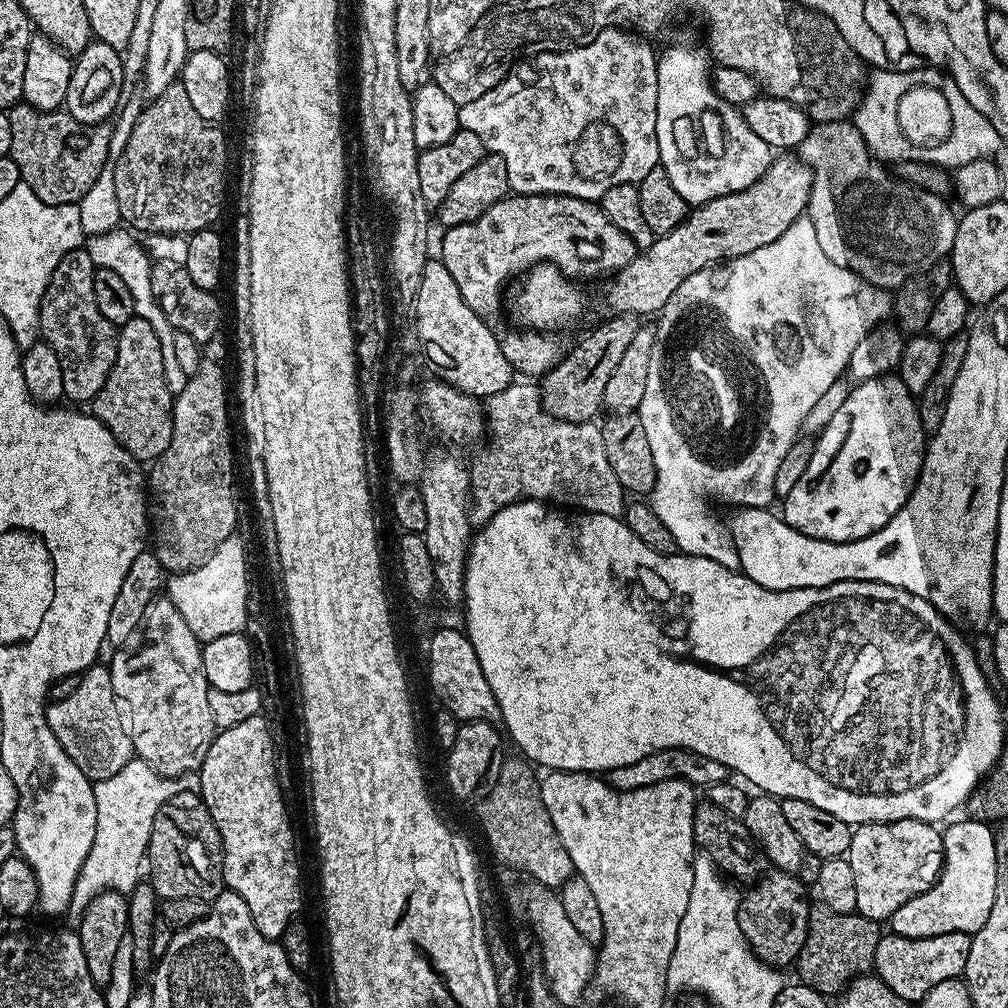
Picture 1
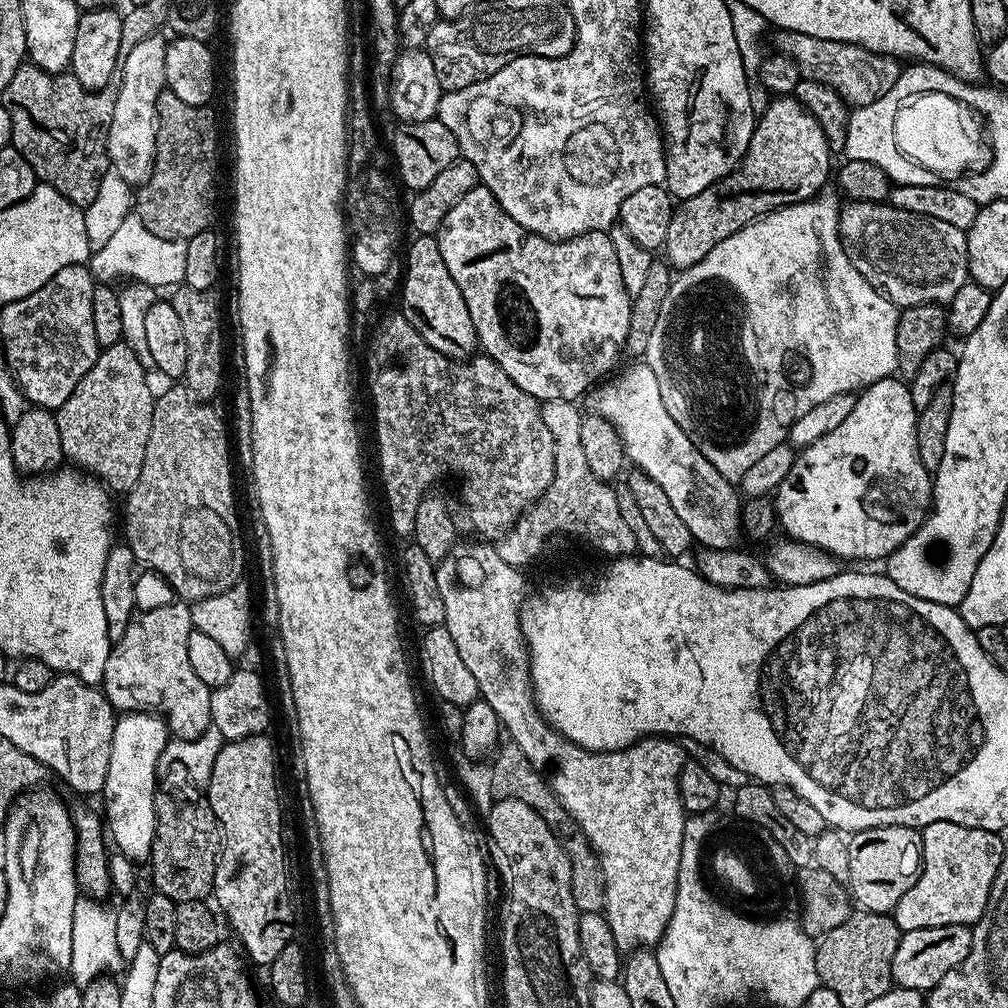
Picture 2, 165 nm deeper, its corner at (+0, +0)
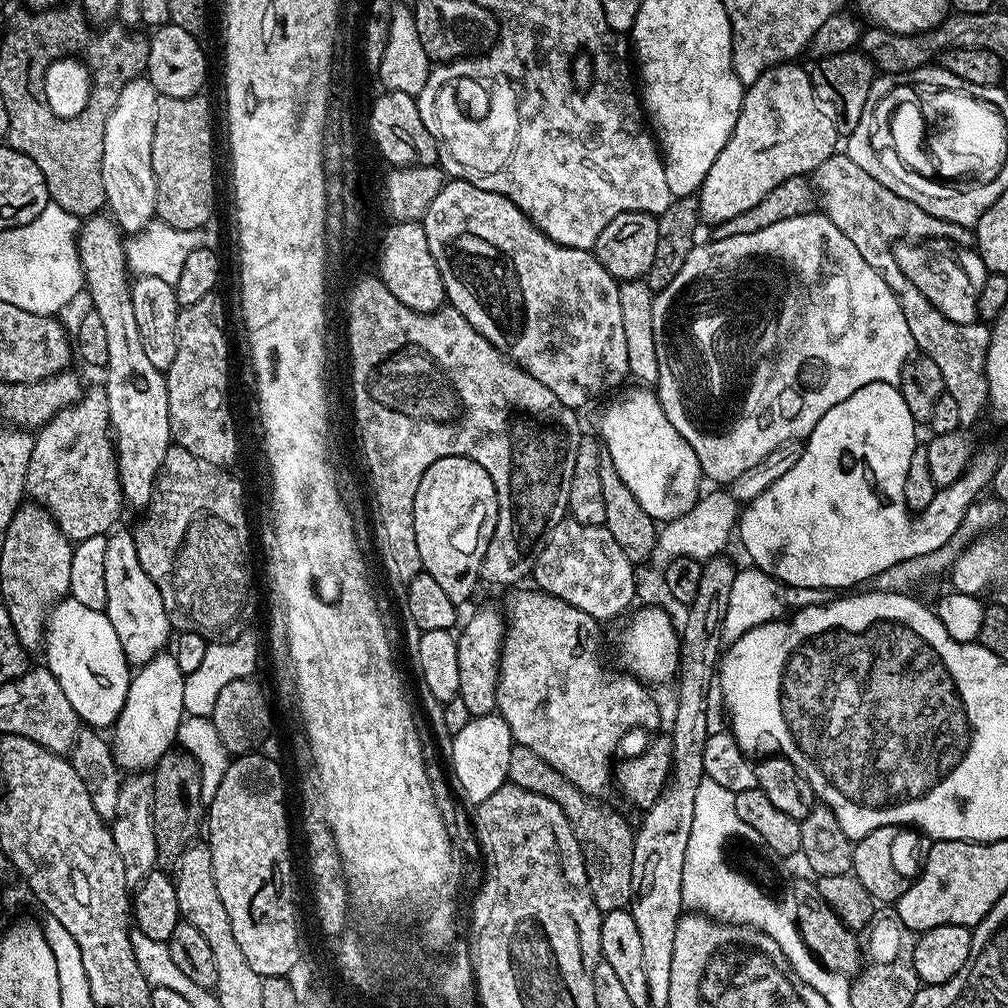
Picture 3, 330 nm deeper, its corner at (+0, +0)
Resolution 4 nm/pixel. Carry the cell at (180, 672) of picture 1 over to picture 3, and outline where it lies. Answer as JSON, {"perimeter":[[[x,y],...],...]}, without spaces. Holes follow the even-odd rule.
{"perimeter":[[[122,524],[117,525],[107,537],[105,579],[105,612],[122,643],[123,653],[129,665],[144,665],[167,647],[165,644],[172,636],[171,620],[157,586],[150,581],[150,576],[138,561],[135,535]]]}

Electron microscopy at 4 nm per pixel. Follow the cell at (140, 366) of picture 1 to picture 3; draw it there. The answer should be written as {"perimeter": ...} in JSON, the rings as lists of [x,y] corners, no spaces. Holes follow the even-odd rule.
{"perimeter":[[[99,387],[92,388],[83,393],[76,403],[63,408],[58,414],[54,414],[50,418],[50,422],[45,424],[43,428],[35,433],[35,440],[33,442],[33,453],[30,454],[29,470],[27,475],[26,492],[33,501],[40,502],[46,505],[49,512],[56,520],[56,525],[64,531],[64,535],[73,542],[79,542],[86,538],[94,538],[95,536],[104,536],[119,521],[120,507],[125,507],[126,501],[124,499],[124,491],[120,485],[120,471],[116,465],[116,450],[110,425],[108,423],[108,399],[104,396],[103,391]]]}

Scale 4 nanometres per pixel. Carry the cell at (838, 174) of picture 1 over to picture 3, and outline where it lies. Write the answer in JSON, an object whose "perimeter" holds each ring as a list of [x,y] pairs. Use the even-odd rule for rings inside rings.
{"perimeter":[[[943,238],[927,242],[900,242],[891,254],[906,278],[914,282],[925,298],[947,319],[958,324],[975,324],[978,320],[978,304],[982,286],[990,275],[982,258],[968,246],[961,246]]]}

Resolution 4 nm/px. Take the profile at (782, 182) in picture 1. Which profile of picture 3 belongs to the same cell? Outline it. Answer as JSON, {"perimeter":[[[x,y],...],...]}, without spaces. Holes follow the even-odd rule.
{"perimeter":[[[796,62],[775,64],[773,68],[767,68],[754,83],[745,87],[738,122],[726,146],[722,146],[722,154],[714,158],[714,166],[710,166],[710,174],[706,174],[702,182],[698,193],[701,221],[709,226],[726,222],[737,214],[750,210],[750,206],[758,206],[758,202],[762,202],[762,198],[766,198],[774,186],[795,176],[807,177],[818,166],[822,166],[826,158],[834,155],[837,151],[836,140],[838,141],[836,127],[814,94],[809,69],[799,68]]]}

